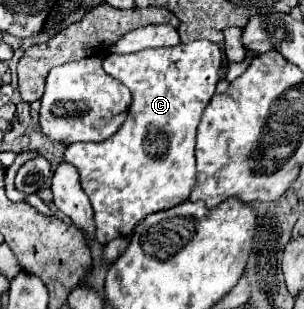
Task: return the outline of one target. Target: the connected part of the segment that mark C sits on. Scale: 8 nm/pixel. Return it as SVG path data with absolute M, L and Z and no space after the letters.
M192 41L180 43L176 47L144 49L132 55L104 57L104 71L114 75L132 91L132 105L128 107L126 121L122 123L120 131L112 135L112 139L106 139L104 143L72 143L64 153L64 159L80 171L82 189L94 209L98 243L108 243L116 237L128 237L138 221L146 215L176 207L188 199L192 187L196 185L196 129L206 105L214 95L220 63L220 47L212 41Z

